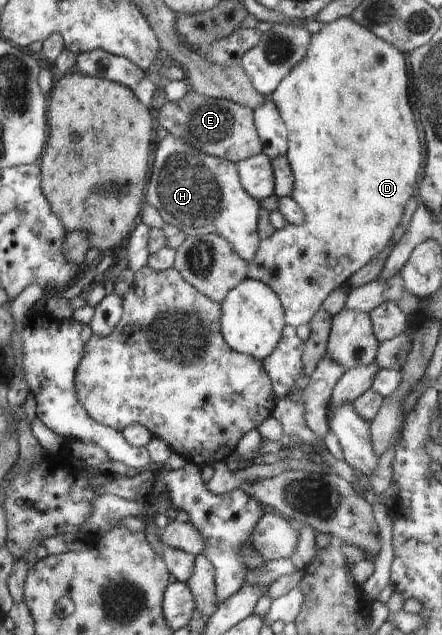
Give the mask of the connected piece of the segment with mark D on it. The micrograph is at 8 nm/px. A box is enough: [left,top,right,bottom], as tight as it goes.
[247,17,422,328]

